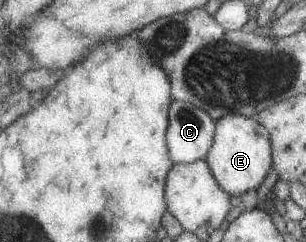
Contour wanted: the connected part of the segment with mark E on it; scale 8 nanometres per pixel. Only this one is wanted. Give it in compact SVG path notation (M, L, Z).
M229 114L214 121L213 142L207 151L207 166L215 182L229 196L256 190L272 166L271 143L267 129L254 118Z

